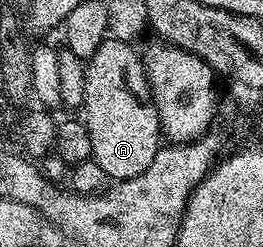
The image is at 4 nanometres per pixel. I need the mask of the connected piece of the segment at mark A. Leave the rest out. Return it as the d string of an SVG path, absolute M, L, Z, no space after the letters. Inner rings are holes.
M106 37L85 62L83 121L91 136L92 160L109 180L134 178L147 172L147 164L155 160L163 145L157 109L138 78L144 75L145 64L142 55L138 51L136 54L131 46L117 37Z

